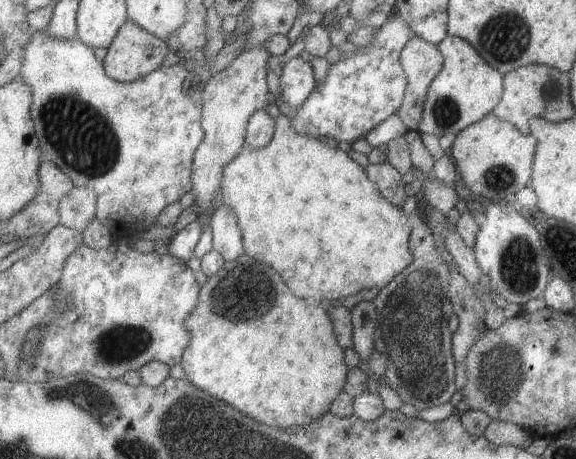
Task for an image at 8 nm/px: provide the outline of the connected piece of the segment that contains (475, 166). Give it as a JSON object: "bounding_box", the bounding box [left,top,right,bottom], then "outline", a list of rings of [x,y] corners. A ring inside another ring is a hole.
{"bounding_box":[450,113,536,203],"outline":[[[490,113],[461,129],[450,153],[465,186],[481,198],[500,203],[506,202],[504,197],[513,198],[519,189],[529,185],[536,142],[531,133],[521,134],[515,125]]]}

